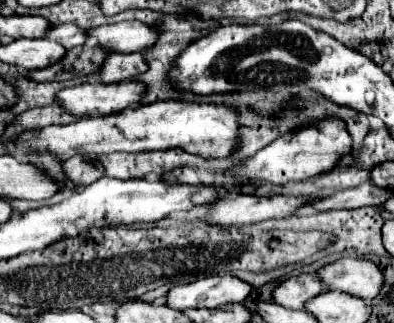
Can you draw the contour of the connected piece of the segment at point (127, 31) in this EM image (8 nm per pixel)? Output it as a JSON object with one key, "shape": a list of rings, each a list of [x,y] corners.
{"shape":[[[123,21],[117,25],[103,25],[89,31],[89,41],[99,43],[111,51],[135,53],[153,47],[157,43],[157,29],[141,21]]]}

